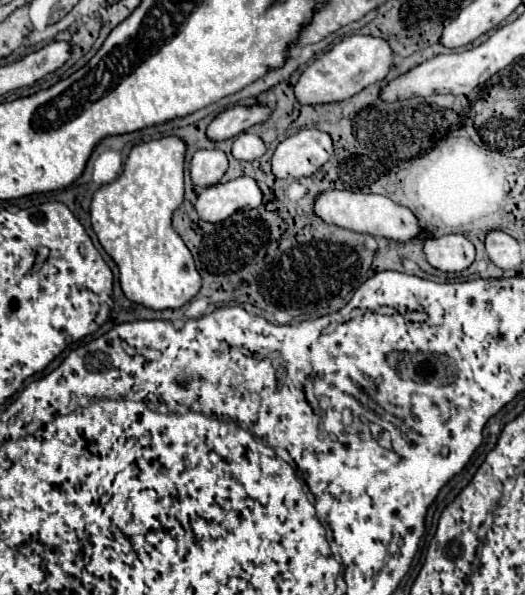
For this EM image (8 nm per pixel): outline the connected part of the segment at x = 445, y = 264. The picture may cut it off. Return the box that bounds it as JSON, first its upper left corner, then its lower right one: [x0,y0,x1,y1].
[425,235,475,273]

